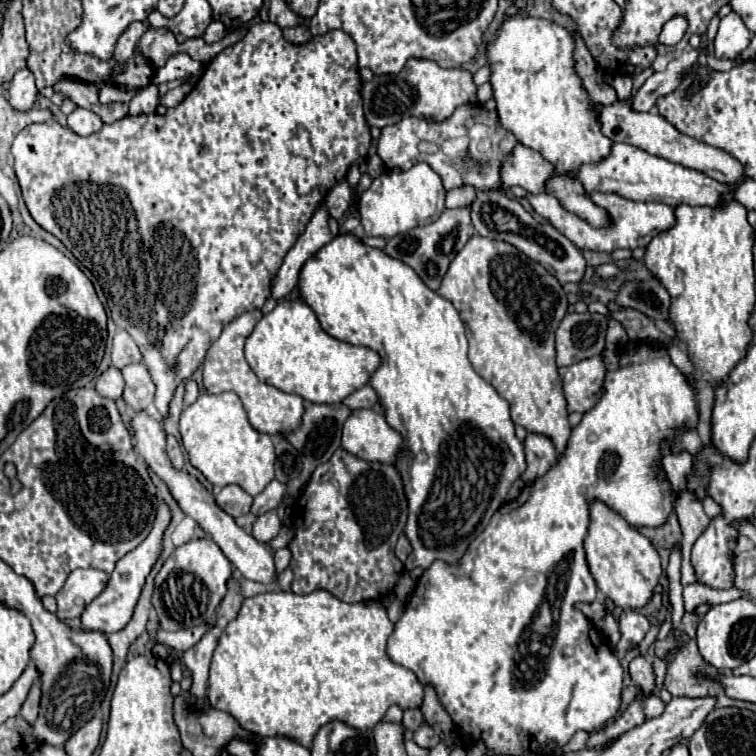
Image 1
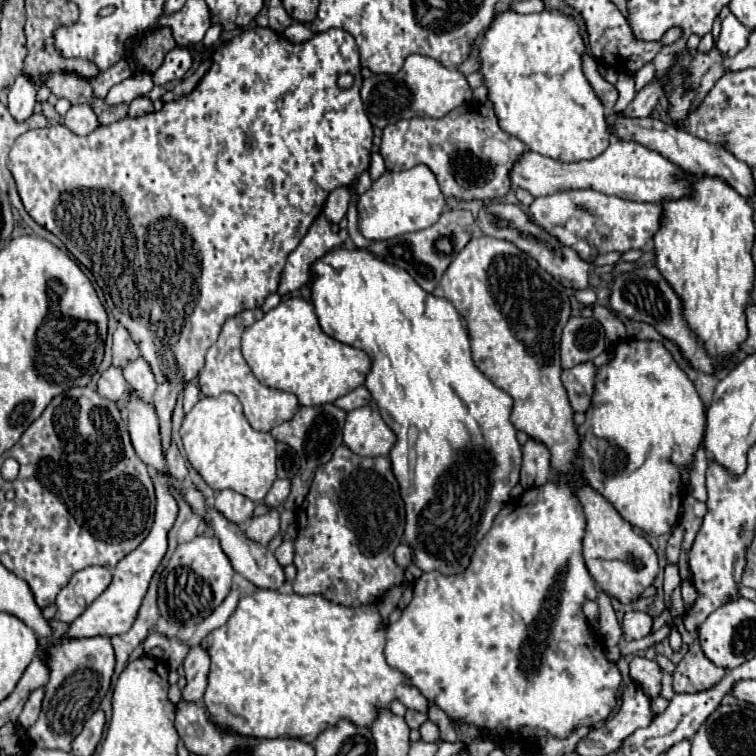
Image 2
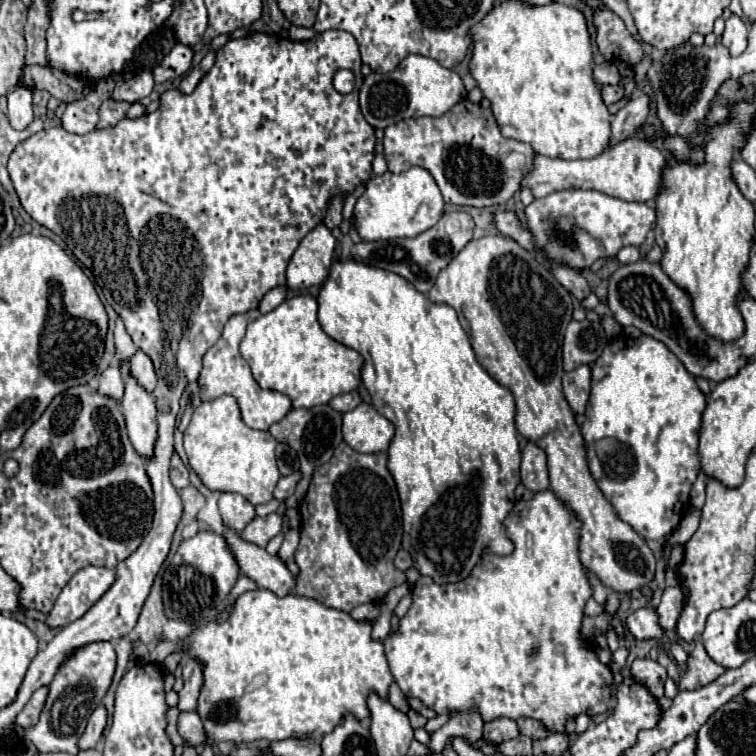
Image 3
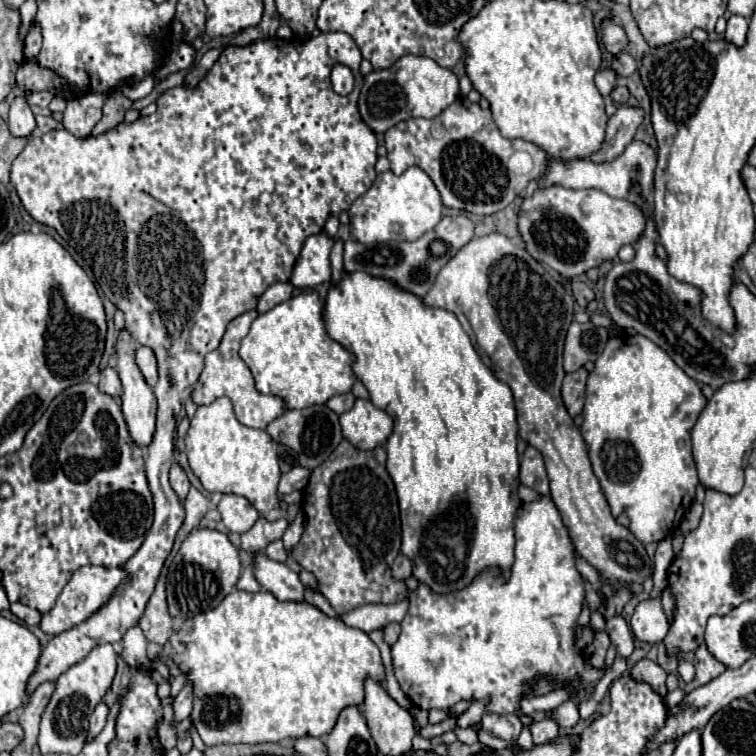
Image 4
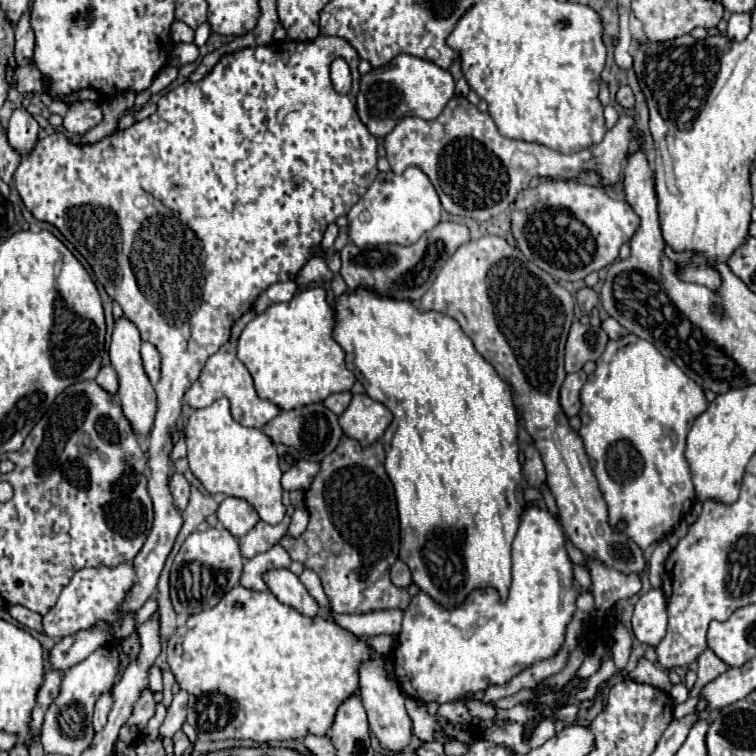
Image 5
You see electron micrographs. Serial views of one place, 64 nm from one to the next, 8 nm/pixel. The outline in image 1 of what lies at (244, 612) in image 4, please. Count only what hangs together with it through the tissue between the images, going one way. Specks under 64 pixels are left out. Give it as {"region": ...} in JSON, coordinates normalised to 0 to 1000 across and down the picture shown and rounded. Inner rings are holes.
{"region":[[[365,780],[325,791],[315,815],[291,839],[283,860],[275,929],[280,937],[312,947],[328,968],[339,968],[341,974],[376,974],[407,989],[418,968],[442,952],[452,952],[474,966],[495,963],[519,931],[537,939],[556,937],[561,926],[561,913],[550,894],[511,868],[511,847],[519,833],[521,825],[513,820],[508,802],[495,794],[458,799],[431,780],[402,788]]]}

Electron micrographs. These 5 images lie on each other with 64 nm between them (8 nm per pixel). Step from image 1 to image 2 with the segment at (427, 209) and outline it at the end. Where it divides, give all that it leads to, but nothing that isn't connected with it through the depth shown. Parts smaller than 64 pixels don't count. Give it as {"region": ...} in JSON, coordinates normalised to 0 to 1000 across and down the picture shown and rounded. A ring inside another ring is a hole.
{"region":[[[556,217],[532,228],[508,228],[474,265],[474,302],[487,317],[513,317],[577,296],[587,275],[590,265],[566,220]]]}

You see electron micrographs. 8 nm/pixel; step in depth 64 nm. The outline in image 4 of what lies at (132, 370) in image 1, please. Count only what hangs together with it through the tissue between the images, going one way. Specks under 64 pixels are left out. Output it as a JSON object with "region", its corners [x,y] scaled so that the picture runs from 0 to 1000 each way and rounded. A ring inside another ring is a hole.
{"region":[[[185,458],[180,463],[180,479],[183,479],[183,487],[190,497],[190,503],[196,505],[196,511],[206,511],[209,505],[209,487],[206,487],[206,468],[198,463],[198,460],[190,460]]]}

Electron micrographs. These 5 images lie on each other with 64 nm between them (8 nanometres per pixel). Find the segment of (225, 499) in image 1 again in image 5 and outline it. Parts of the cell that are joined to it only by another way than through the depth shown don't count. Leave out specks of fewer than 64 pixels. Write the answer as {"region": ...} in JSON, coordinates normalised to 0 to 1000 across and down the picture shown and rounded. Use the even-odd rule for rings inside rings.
{"region":[[[304,656],[291,667],[288,688],[299,701],[304,701],[312,712],[317,712],[341,693],[344,683],[325,661]]]}

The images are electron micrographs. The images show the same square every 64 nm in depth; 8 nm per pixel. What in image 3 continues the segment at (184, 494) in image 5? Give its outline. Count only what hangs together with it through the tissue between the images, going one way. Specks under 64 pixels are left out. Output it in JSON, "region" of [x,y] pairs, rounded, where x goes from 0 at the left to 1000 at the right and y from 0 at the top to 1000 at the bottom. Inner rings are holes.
{"region":[[[235,601],[228,603],[228,614],[225,614],[225,635],[230,640],[230,646],[241,648],[246,643],[251,643],[251,635],[249,635],[249,622],[246,616],[241,614],[241,608],[235,606]]]}

